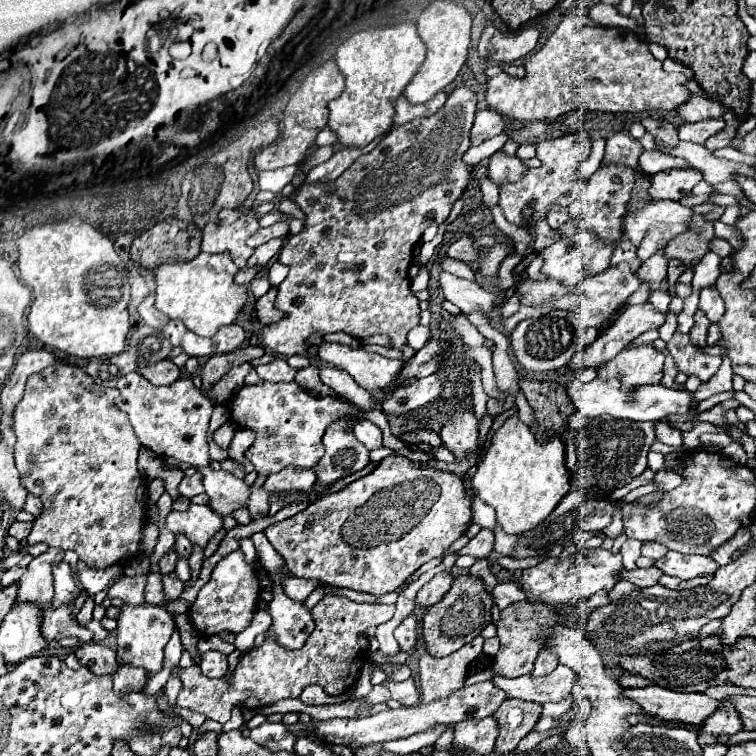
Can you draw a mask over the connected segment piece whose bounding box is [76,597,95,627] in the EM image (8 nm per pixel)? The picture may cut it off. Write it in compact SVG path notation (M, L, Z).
M88 597L86 599L86 603L82 605L82 609L78 611L78 615L76 615L76 619L78 619L78 623L82 625L82 627L86 627L88 623L90 623L90 619L92 619L92 609L95 607L95 602L92 597Z

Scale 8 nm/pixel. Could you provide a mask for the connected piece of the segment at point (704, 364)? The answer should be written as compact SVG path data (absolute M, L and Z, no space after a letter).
M674 333L674 337L668 341L668 351L676 361L676 367L680 373L696 375L702 383L706 383L715 372L719 370L722 363L720 356L704 355L694 347L688 339L688 335Z

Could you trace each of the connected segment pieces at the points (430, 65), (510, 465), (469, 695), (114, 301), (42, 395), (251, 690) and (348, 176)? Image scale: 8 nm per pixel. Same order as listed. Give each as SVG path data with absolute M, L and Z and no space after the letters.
M434 1L428 5L422 15L418 17L418 33L426 45L426 61L422 63L420 71L412 79L412 83L404 89L404 97L410 103L428 103L436 93L444 91L458 75L462 65L466 63L468 45L470 45L470 27L472 19L464 7L452 1Z
M508 417L504 425L494 431L492 443L486 447L472 477L472 487L478 491L478 497L496 511L498 525L502 525L508 535L534 529L570 491L570 473L566 469L562 439L552 437L542 445L534 439L528 425L516 417Z
M482 681L470 687L462 687L452 693L448 699L432 701L432 705L414 705L414 707L400 707L400 709L386 709L376 715L366 715L358 719L328 719L328 721L310 721L310 723L294 723L288 727L288 733L294 737L308 737L322 745L366 745L366 743L380 743L398 737L408 737L412 733L430 729L438 723L458 723L472 717L488 717L492 715L500 703L508 699L502 689L496 689L492 681Z
M80 217L32 227L18 239L18 269L34 297L28 311L30 333L44 345L84 359L110 357L126 349L128 271L106 235Z
M52 365L28 377L26 393L14 409L14 433L18 437L14 457L20 481L28 493L44 505L28 545L46 543L64 551L76 551L88 567L104 569L116 563L128 563L138 557L144 529L142 479L136 469L140 441L128 423L128 415L116 409L116 389L100 387L94 379L74 365Z
M324 595L316 607L312 609L312 617L314 617L314 631L308 637L308 643L298 649L298 651L288 651L284 647L280 647L274 639L266 639L260 647L250 649L248 653L244 653L236 665L236 669L230 675L224 675L220 679L208 679L200 673L198 667L174 667L172 675L176 675L182 681L182 689L180 695L176 699L178 707L186 707L190 711L198 711L204 713L208 719L226 723L230 719L230 711L234 707L246 707L246 709L258 709L258 707L266 707L272 705L280 699L290 699L290 697L300 697L300 693L304 691L304 687L308 685L320 685L324 689L324 693L328 695L340 695L346 693L350 689L350 685L356 681L356 671L360 675L366 659L368 659L368 637L366 637L366 629L372 625L382 625L386 623L390 617L394 615L394 607L392 605L370 605L370 603L354 603L342 595Z
M456 87L436 115L392 127L370 153L360 155L360 159L336 181L304 185L298 191L296 203L306 213L306 221L298 235L286 239L278 255L278 261L290 267L288 277L278 285L274 301L274 307L280 309L284 317L260 329L260 341L264 347L288 357L304 355L310 347L310 335L336 331L354 339L368 339L380 333L390 339L390 347L394 349L406 345L408 331L420 325L420 301L410 291L408 267L424 229L428 225L440 225L472 181L472 167L466 165L462 157L470 147L474 115L476 95L468 87Z

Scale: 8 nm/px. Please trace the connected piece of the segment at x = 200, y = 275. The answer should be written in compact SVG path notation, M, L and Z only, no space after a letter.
M200 253L196 259L186 263L160 265L154 269L156 309L166 313L170 319L180 319L190 331L202 337L214 337L220 327L236 323L238 313L248 301L248 287L234 281L236 271L238 267L228 253Z

